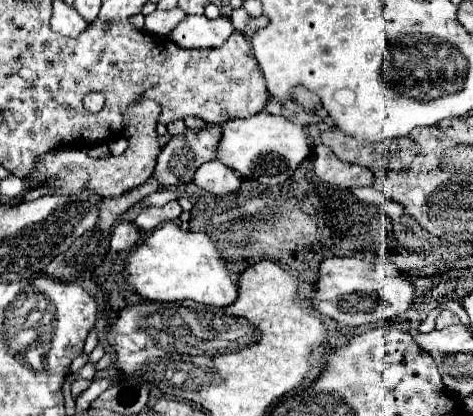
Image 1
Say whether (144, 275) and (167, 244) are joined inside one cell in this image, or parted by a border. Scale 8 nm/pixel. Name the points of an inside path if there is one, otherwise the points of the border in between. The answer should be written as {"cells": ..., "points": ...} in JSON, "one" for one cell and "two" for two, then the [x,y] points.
{"cells":"one","points":[[154,261]]}

